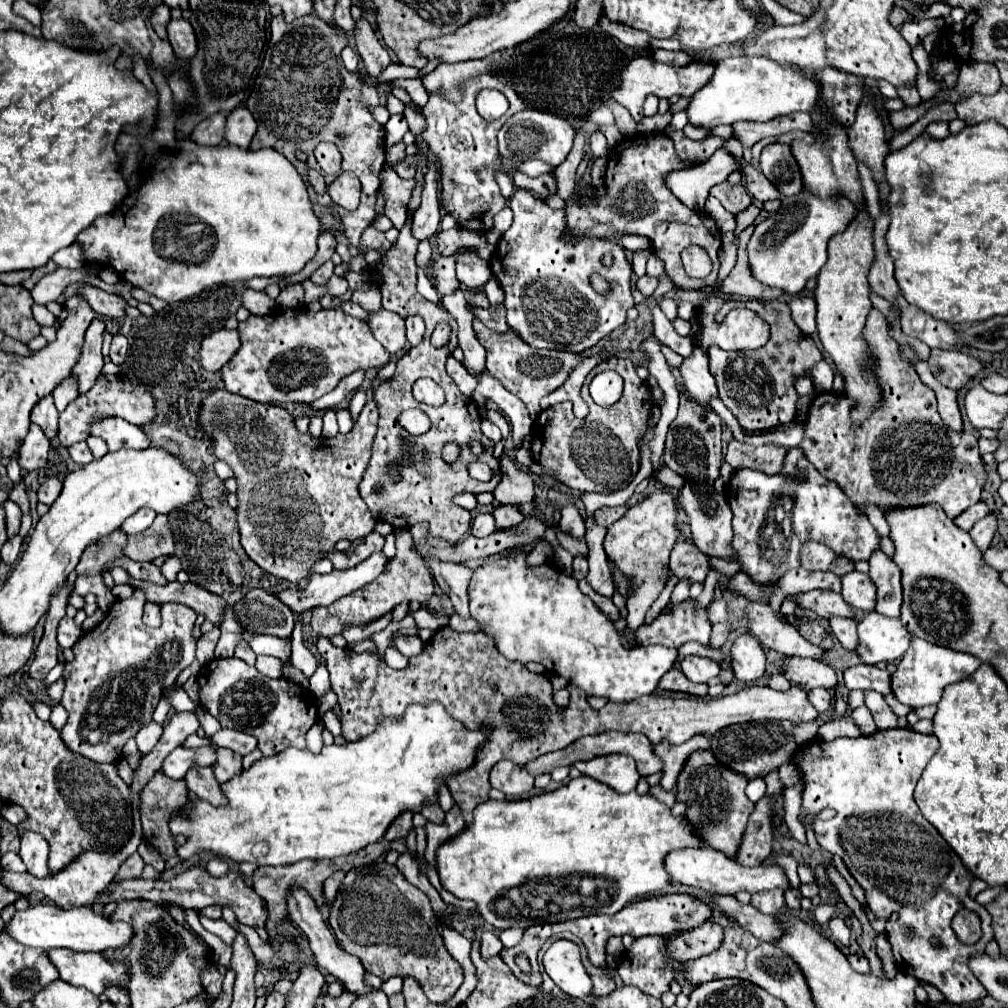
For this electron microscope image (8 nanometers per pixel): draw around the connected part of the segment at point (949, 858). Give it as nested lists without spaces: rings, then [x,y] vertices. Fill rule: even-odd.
[[[894,728],[878,730],[870,736],[836,738],[832,742],[822,742],[814,738],[796,752],[794,762],[800,766],[804,780],[802,812],[814,818],[812,828],[816,832],[818,844],[826,848],[830,854],[838,854],[844,860],[850,874],[864,888],[868,906],[876,914],[876,918],[888,918],[890,914],[898,912],[898,920],[886,924],[888,942],[892,944],[898,970],[912,974],[920,982],[936,986],[948,1002],[966,1004],[986,996],[984,986],[980,986],[978,978],[972,976],[972,970],[968,970],[968,958],[972,958],[972,954],[984,952],[986,944],[994,940],[994,930],[992,914],[988,914],[988,910],[968,894],[970,884],[976,880],[976,876],[960,862],[960,856],[954,850],[950,850],[948,842],[944,842],[940,832],[920,814],[914,802],[916,782],[924,772],[926,764],[930,762],[930,758],[936,754],[938,746],[940,744],[934,734],[920,734],[906,728]],[[824,810],[832,810],[832,816],[816,818]],[[960,908],[974,910],[982,918],[984,936],[974,946],[962,944],[956,932],[952,930],[952,918]],[[908,926],[914,928],[914,938],[910,940],[906,938]],[[930,938],[938,938],[940,944],[934,946]]]

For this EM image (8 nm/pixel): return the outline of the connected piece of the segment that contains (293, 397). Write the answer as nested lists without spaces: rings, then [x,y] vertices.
[[[276,310],[266,316],[250,316],[246,322],[238,324],[240,334],[240,350],[236,350],[234,358],[226,366],[222,366],[222,382],[228,392],[240,394],[244,398],[256,402],[314,402],[322,394],[336,388],[336,384],[352,374],[354,370],[370,370],[388,364],[390,354],[386,348],[372,336],[366,320],[358,320],[354,316],[344,314],[342,310]]]

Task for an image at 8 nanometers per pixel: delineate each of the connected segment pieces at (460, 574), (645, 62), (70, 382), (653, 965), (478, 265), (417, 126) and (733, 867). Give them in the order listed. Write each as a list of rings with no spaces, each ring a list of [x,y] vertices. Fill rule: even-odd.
[[[426,560],[438,586],[450,596],[452,604],[454,604],[454,610],[456,614],[462,618],[462,620],[468,620],[470,618],[470,612],[468,612],[468,582],[470,582],[470,576],[472,576],[472,570],[462,566],[462,564],[452,564],[452,562],[440,562],[440,560]]]
[[[638,54],[620,72],[622,80],[620,80],[620,86],[612,92],[612,98],[616,102],[620,102],[622,106],[626,106],[630,110],[630,114],[634,116],[634,120],[640,122],[642,116],[644,116],[642,114],[642,102],[648,94],[654,94],[658,98],[670,98],[670,96],[676,96],[676,94],[690,98],[694,92],[698,92],[702,86],[706,86],[710,82],[712,72],[714,72],[714,66],[710,62],[694,60],[688,66],[676,68],[676,66],[668,66],[668,64],[658,64],[650,56]]]
[[[70,374],[60,386],[56,386],[56,390],[52,392],[52,396],[54,396],[56,408],[62,412],[78,396],[78,380],[76,380],[76,376]]]
[[[672,934],[636,938],[634,946],[624,952],[618,966],[624,984],[636,986],[654,998],[660,998],[670,990],[676,970],[672,968],[672,958],[664,958],[666,938],[672,938]]]
[[[464,248],[456,250],[454,258],[456,258],[456,274],[462,284],[466,284],[472,290],[478,290],[486,284],[486,280],[492,274],[488,260],[482,260],[476,252]]]
[[[406,104],[406,110],[404,110],[404,116],[410,124],[410,132],[416,136],[416,138],[422,138],[424,134],[424,114],[420,108],[412,106],[412,104]]]
[[[700,846],[700,848],[682,848],[682,850],[672,850],[664,858],[666,872],[670,874],[672,882],[680,882],[704,892],[718,892],[718,894],[736,894],[740,890],[748,890],[750,894],[760,892],[760,890],[774,890],[774,888],[788,888],[788,878],[782,872],[780,866],[756,866],[756,868],[746,868],[730,858],[726,858],[722,852]]]

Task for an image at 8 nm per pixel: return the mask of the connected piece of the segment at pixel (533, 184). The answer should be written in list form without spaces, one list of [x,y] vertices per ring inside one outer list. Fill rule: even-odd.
[[[514,172],[514,184],[518,188],[524,188],[536,196],[548,196],[548,194],[554,194],[556,192],[556,182],[550,174],[542,174],[538,178],[530,178],[530,176],[524,176],[522,172]]]

